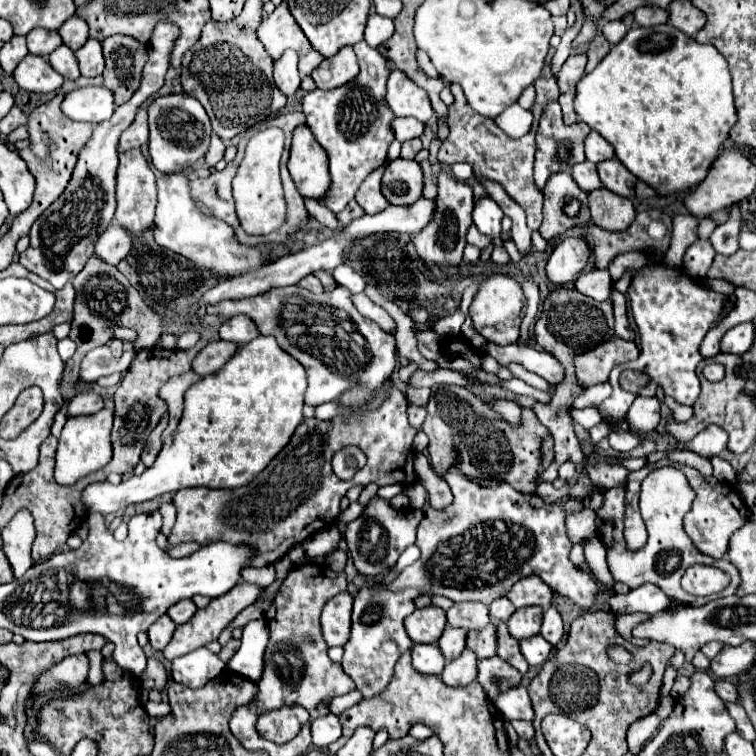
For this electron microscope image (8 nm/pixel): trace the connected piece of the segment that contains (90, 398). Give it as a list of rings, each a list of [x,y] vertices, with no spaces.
[[[93,389],[77,393],[67,407],[67,415],[69,417],[79,417],[79,415],[93,415],[99,409],[103,409],[103,399],[99,393],[95,393]]]

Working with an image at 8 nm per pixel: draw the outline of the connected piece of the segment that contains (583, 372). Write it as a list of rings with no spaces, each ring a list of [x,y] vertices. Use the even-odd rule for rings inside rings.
[[[611,337],[609,341],[601,343],[597,349],[577,357],[575,367],[577,367],[577,379],[585,383],[587,387],[603,383],[609,379],[609,373],[615,365],[627,363],[637,359],[639,349],[635,341],[625,341],[619,337]]]

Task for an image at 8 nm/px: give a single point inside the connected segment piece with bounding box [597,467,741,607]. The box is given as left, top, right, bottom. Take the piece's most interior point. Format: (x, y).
(665, 497)

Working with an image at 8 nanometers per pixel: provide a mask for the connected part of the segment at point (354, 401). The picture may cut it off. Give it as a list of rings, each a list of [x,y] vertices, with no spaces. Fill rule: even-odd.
[[[389,377],[379,389],[353,387],[341,395],[339,405],[353,411],[361,411],[371,399],[379,397],[383,391],[385,397],[377,409],[365,411],[365,417],[335,417],[333,421],[305,419],[293,433],[291,441],[283,451],[261,471],[255,481],[239,489],[181,489],[175,493],[173,503],[177,507],[177,521],[167,537],[167,545],[175,547],[185,541],[197,541],[207,545],[213,541],[229,543],[251,543],[257,545],[261,555],[253,561],[255,567],[265,567],[281,559],[291,545],[303,543],[307,537],[315,535],[339,515],[339,501],[353,485],[409,485],[417,479],[413,469],[413,437],[417,429],[407,421],[407,399],[399,385]],[[357,445],[367,455],[367,465],[355,473],[353,479],[341,481],[331,471],[331,457],[335,451]]]

